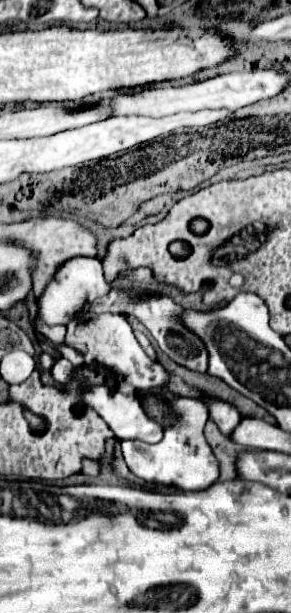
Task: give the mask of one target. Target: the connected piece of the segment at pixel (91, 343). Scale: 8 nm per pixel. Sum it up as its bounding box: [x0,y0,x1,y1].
[65,314,169,392]

